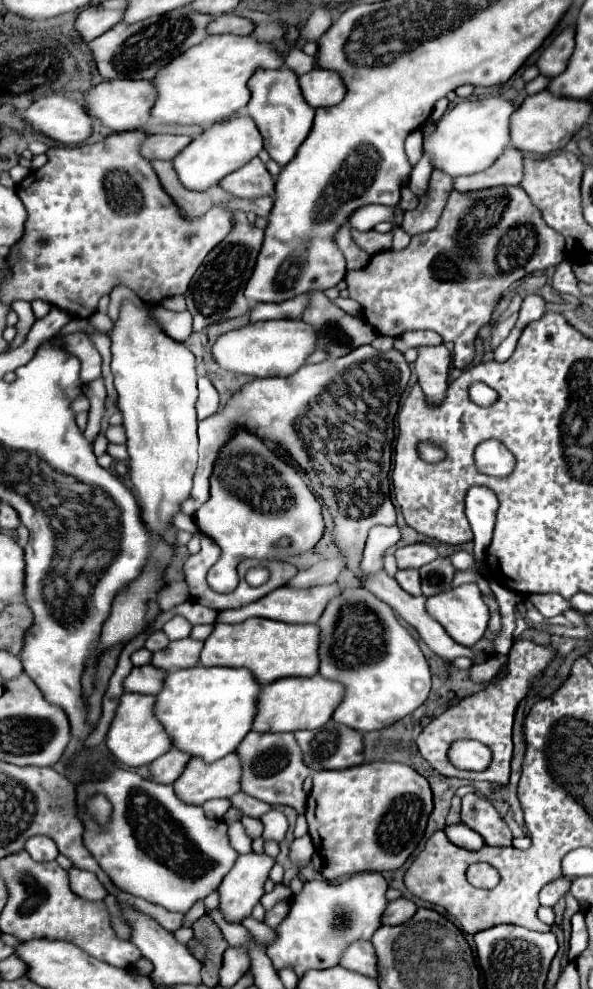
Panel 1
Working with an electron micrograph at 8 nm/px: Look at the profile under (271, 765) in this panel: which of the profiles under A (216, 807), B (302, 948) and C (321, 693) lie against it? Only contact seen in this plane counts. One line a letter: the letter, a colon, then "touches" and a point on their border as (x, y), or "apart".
A: apart
B: apart
C: touches (270, 732)

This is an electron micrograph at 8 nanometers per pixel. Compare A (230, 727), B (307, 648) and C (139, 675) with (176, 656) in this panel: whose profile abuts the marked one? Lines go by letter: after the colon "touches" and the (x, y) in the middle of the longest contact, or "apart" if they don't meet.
A: touches (182, 668)
B: touches (200, 652)
C: touches (157, 667)

